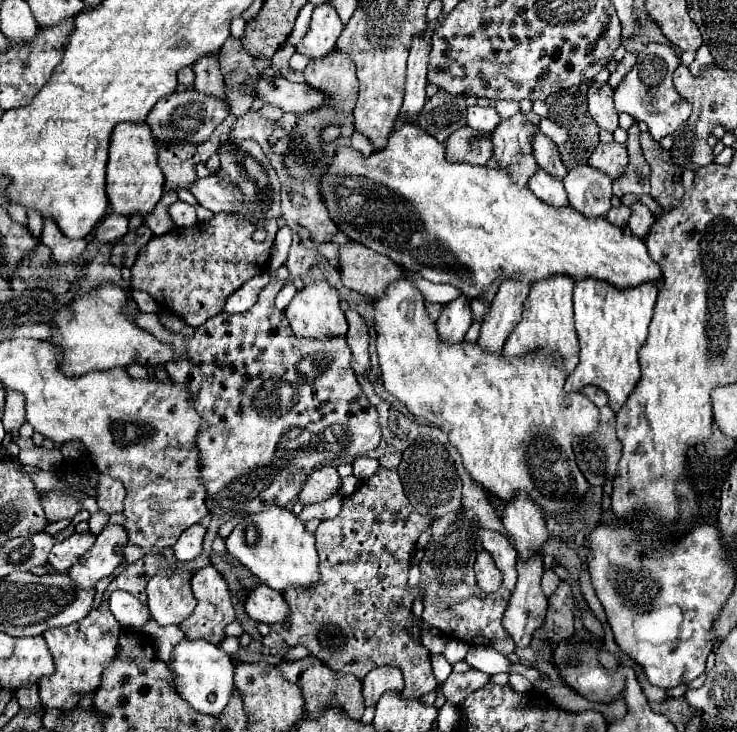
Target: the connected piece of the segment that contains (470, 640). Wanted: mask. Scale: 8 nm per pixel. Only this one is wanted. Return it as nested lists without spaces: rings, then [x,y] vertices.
[[[460,507],[460,511],[452,511],[452,515],[434,519],[432,535],[424,549],[424,559],[420,561],[420,587],[426,591],[422,621],[430,627],[440,629],[444,635],[460,639],[468,645],[488,645],[508,655],[516,647],[508,631],[504,631],[502,627],[510,591],[506,587],[500,587],[496,593],[488,595],[476,585],[472,567],[476,561],[478,529],[480,525],[476,513],[466,507]]]

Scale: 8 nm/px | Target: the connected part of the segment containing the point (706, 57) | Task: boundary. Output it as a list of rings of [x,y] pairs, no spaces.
[[[702,45],[698,51],[696,51],[696,59],[692,61],[692,65],[688,67],[694,75],[698,75],[710,61],[714,61],[712,59],[712,55],[710,55],[710,47],[708,45]]]

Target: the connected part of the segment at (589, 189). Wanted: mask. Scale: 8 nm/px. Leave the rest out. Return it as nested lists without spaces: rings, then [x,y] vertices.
[[[576,165],[572,169],[568,169],[568,175],[562,179],[566,193],[568,193],[568,201],[570,205],[580,211],[586,217],[602,217],[608,213],[610,199],[612,199],[612,179],[608,179],[602,171],[592,169],[590,165]]]

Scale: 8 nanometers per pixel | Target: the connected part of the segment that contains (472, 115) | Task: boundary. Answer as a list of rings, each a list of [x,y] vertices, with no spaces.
[[[468,107],[468,125],[476,131],[484,131],[484,133],[492,133],[494,127],[500,123],[500,115],[494,107]]]

